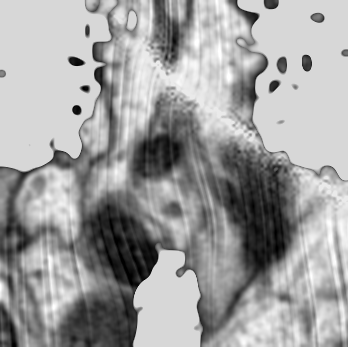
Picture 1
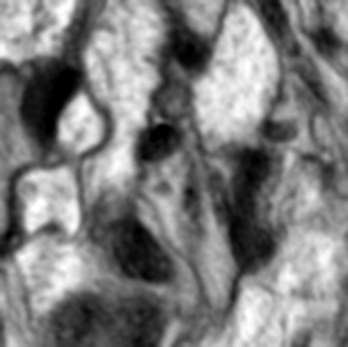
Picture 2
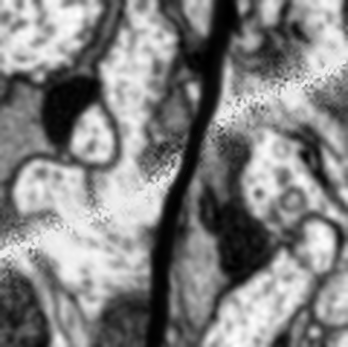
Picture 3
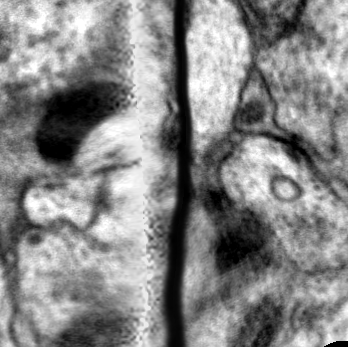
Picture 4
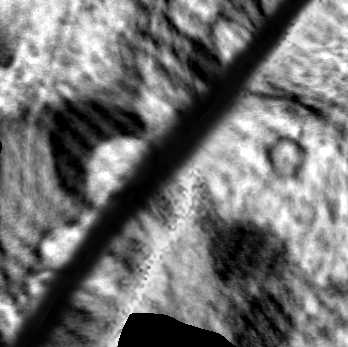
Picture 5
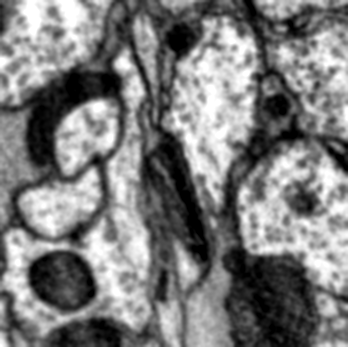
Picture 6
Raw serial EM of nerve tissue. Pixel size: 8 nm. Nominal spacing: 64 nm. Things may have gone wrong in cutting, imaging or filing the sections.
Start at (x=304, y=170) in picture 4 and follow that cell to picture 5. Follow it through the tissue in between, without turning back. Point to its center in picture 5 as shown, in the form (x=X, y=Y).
(x=335, y=231)

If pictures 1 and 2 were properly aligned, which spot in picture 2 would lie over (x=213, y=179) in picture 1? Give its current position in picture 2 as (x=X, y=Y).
(x=203, y=165)

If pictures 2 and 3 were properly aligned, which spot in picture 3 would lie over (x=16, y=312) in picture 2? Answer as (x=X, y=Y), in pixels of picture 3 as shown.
(x=68, y=314)

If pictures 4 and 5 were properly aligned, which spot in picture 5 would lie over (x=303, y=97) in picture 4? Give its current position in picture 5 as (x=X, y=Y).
(x=308, y=70)

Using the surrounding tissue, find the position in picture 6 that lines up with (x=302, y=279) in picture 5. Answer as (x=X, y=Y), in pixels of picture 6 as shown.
(x=321, y=291)

